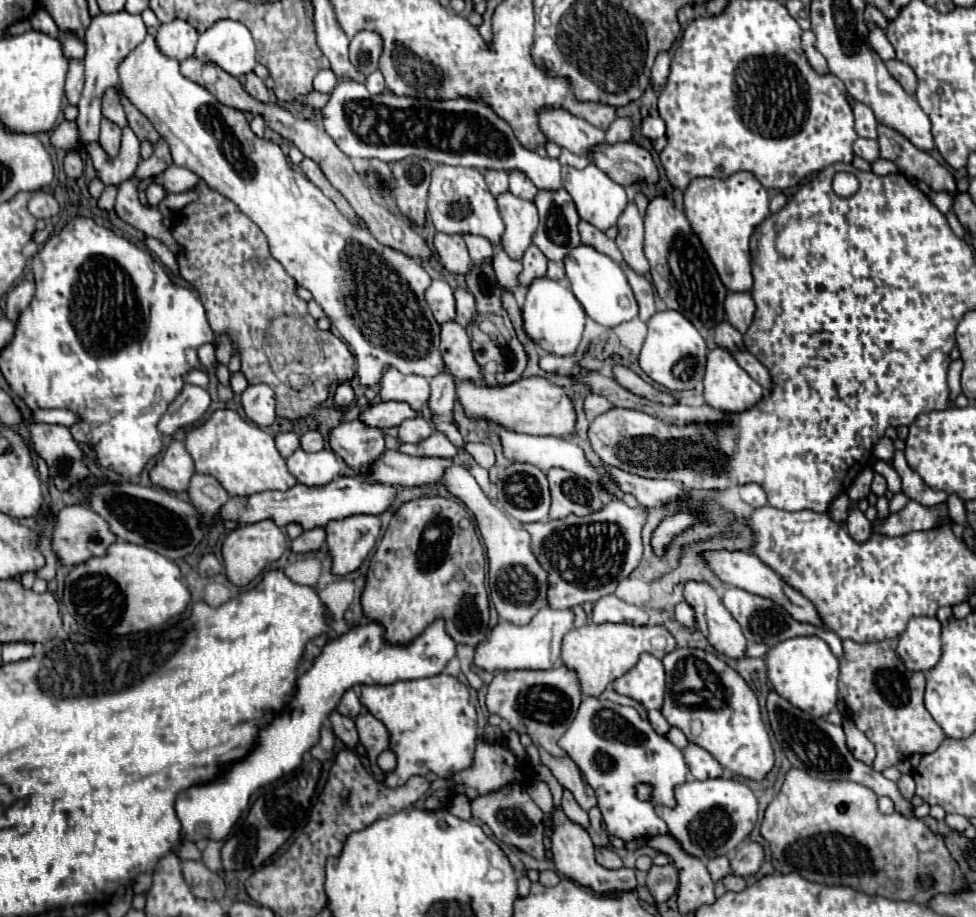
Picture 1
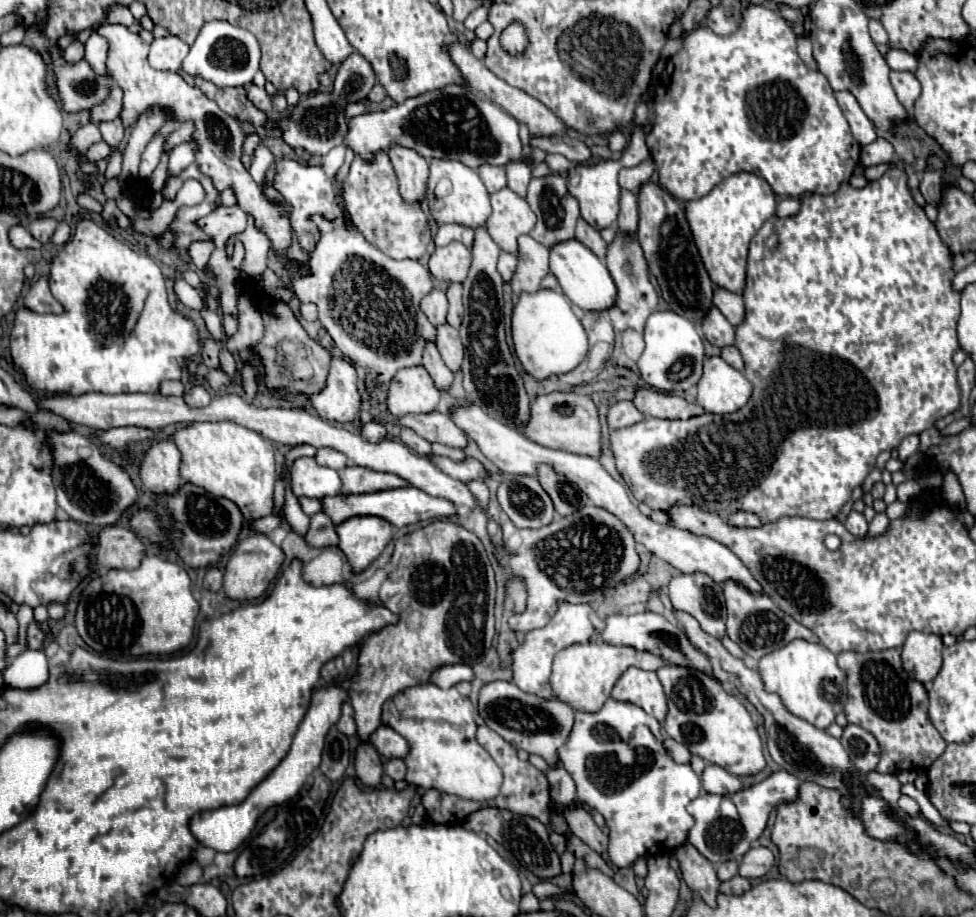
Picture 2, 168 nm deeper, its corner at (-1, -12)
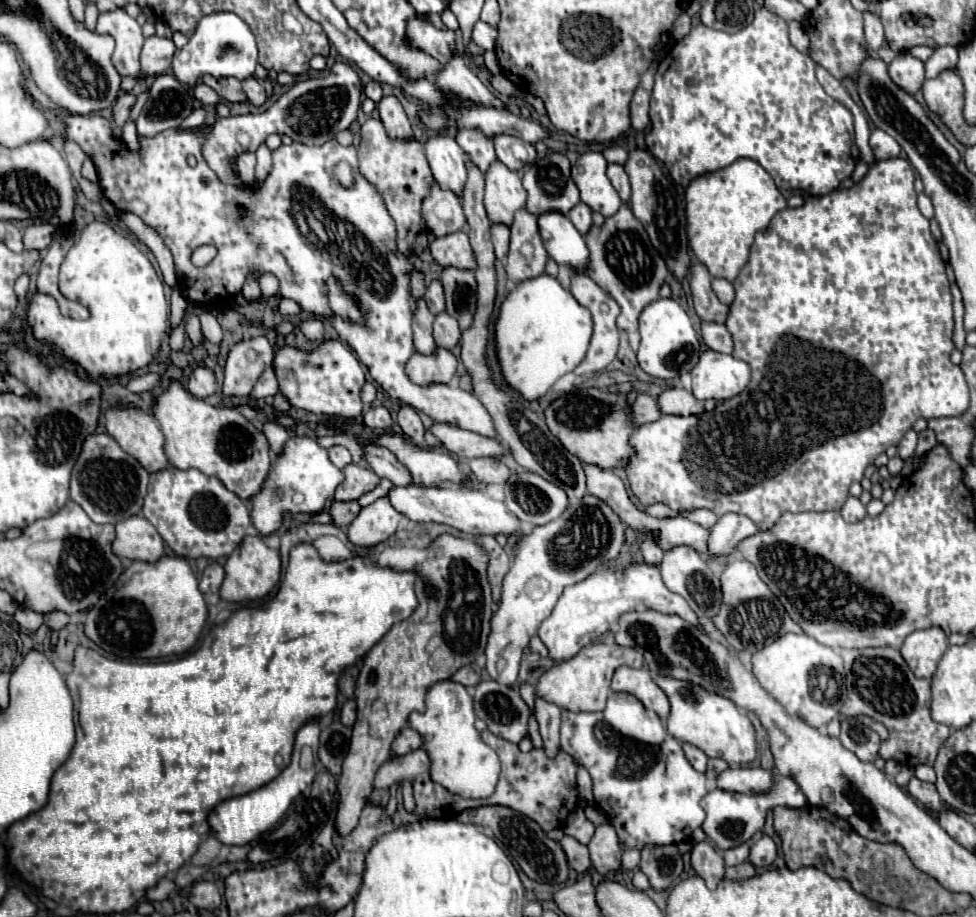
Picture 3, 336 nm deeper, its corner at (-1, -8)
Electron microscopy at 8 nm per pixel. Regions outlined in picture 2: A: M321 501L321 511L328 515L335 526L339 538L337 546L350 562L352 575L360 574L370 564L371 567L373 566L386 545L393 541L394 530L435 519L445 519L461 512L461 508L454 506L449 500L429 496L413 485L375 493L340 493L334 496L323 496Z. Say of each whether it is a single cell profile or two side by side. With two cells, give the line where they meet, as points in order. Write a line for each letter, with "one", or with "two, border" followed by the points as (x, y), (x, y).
A: two, border (335, 527), (349, 517), (375, 515), (385, 519), (394, 529)

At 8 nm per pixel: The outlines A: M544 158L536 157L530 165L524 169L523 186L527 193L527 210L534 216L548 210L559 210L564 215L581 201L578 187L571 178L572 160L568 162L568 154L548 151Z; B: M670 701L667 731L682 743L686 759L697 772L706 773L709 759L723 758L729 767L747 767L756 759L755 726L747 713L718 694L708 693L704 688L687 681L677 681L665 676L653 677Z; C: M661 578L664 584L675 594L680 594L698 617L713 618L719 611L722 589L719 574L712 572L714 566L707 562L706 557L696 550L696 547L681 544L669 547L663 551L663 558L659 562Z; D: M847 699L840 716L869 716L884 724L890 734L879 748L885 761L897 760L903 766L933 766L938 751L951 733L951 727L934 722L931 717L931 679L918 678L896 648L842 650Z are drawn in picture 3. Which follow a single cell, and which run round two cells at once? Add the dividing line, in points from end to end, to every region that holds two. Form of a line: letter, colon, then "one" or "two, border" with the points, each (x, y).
A: one
B: two, border (682, 743), (686, 742), (696, 745), (709, 758)
C: one
D: one

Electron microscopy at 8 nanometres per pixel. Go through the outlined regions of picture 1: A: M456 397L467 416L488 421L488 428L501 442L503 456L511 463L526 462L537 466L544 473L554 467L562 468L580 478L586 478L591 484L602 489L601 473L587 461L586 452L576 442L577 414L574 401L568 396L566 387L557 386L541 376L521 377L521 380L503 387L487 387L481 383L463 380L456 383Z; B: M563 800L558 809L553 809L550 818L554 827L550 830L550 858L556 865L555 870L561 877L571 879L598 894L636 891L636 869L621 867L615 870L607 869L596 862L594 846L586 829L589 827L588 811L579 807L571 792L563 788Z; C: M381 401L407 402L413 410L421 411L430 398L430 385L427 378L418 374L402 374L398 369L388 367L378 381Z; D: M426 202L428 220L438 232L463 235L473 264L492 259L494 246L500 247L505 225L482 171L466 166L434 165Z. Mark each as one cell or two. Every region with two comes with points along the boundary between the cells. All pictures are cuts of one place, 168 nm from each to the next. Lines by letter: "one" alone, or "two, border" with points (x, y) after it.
A: two, border (488, 421), (492, 420), (509, 429), (523, 433), (571, 436), (574, 438)
B: two, border (560, 806), (562, 811), (571, 820), (585, 829)
C: one
D: two, border (461, 234), (470, 232), (482, 235), (494, 245)

